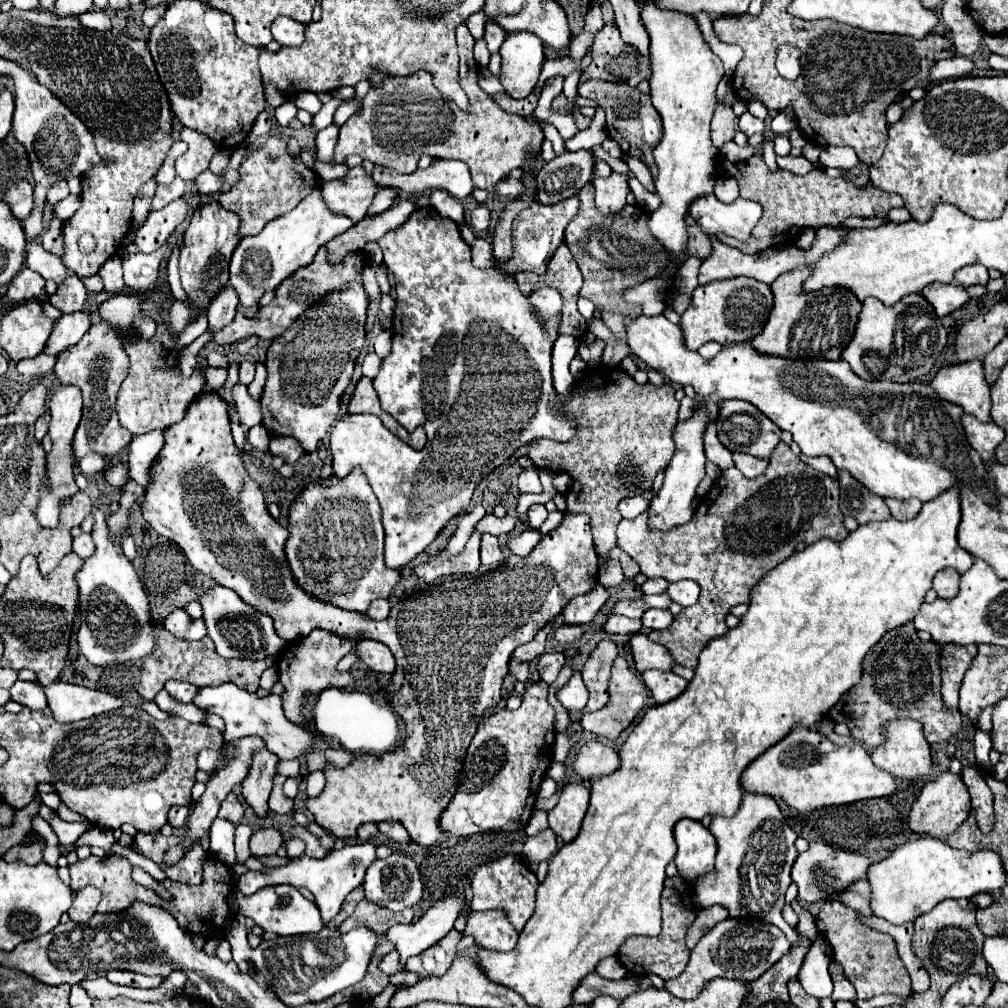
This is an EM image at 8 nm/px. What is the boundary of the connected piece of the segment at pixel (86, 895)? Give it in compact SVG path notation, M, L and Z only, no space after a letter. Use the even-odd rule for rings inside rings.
M84 887L78 893L74 893L74 905L68 911L70 919L76 923L88 921L96 913L100 897L102 897L102 893L96 887Z

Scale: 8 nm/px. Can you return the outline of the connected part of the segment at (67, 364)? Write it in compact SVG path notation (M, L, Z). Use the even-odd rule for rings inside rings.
M100 321L98 325L92 325L86 331L86 335L78 341L78 345L70 345L56 359L58 361L54 365L54 373L60 379L60 383L80 387L82 395L84 395L82 421L80 421L74 441L72 441L74 459L82 459L86 453L114 457L118 451L128 447L128 443L132 439L132 435L118 423L118 415L114 409L114 401L116 401L120 383L124 381L126 369L128 369L128 355L122 349L120 333L114 331L108 321ZM92 361L96 365L96 371L92 371Z

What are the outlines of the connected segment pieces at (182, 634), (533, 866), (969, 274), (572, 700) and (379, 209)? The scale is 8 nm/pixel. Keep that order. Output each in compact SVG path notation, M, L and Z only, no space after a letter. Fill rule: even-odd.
M174 609L174 611L166 617L164 627L166 627L168 631L172 631L174 636L188 641L197 641L207 635L204 621L200 621L200 619L190 619L190 617L184 613L184 609Z
M548 828L544 833L528 839L524 843L524 851L522 855L528 859L528 869L532 873L538 871L538 863L544 861L544 859L550 859L554 853L557 852L557 837L554 835L554 832ZM550 841L550 843L548 843Z
M966 265L964 269L956 271L956 283L962 287L986 285L988 279L988 269L984 269L984 265Z
M574 671L570 681L558 690L557 699L568 711L584 709L589 697L586 685L584 685L580 671Z
M382 187L382 191L374 197L374 203L368 209L368 215L378 215L384 213L396 199L396 191L392 187Z

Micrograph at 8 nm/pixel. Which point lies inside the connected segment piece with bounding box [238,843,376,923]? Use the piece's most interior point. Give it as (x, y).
(330, 879)

